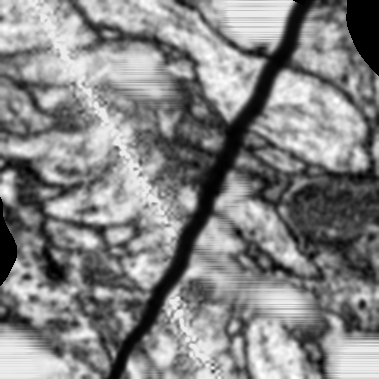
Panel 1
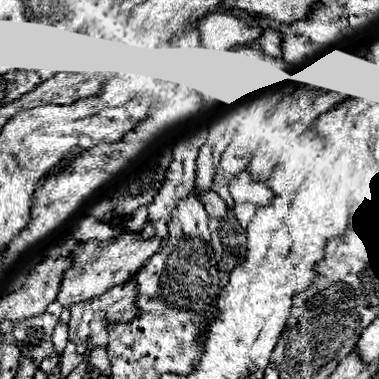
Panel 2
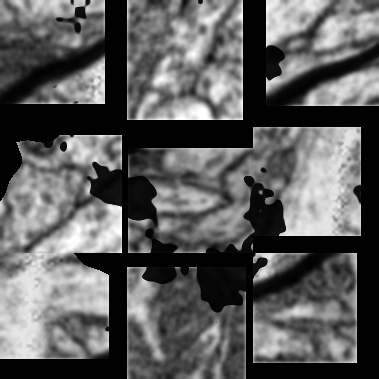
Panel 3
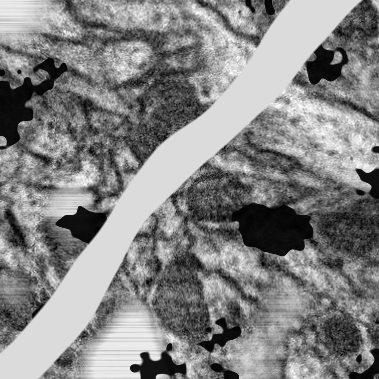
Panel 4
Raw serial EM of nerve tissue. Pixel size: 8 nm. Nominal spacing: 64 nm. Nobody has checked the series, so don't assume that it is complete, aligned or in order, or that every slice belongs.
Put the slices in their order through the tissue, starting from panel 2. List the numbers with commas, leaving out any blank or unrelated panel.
2, 4, 1, 3

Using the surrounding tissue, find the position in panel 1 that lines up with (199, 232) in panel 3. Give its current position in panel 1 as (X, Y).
(59, 240)

